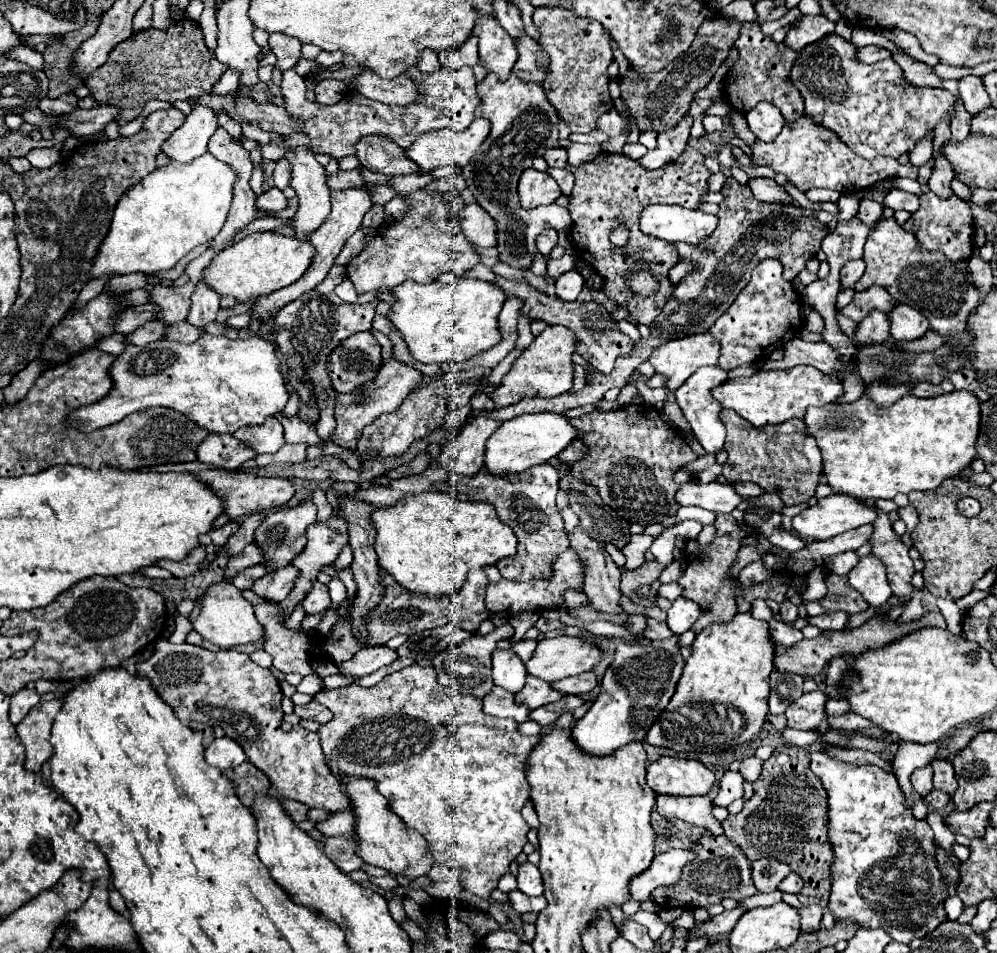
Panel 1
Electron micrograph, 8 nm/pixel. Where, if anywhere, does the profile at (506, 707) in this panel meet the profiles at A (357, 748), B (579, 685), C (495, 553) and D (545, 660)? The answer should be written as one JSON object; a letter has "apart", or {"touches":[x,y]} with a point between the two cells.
{"A":{"touches":[494,715]},"B":"apart","C":"apart","D":"apart"}

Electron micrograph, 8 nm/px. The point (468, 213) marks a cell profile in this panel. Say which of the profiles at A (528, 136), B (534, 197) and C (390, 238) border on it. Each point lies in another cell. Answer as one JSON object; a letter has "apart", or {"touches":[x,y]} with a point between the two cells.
{"A":{"touches":[492,218]},"B":"apart","C":{"touches":[458,224]}}

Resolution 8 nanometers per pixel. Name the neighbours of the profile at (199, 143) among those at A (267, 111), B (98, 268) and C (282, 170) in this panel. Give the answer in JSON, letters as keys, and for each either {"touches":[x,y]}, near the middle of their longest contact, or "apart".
{"A":{"touches":[207,107]},"B":{"touches":[188,163]},"C":"apart"}

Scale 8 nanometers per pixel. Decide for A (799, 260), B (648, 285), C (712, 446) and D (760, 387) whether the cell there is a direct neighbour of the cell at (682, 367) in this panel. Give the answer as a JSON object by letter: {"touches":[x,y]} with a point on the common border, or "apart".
{"A":{"touches":[674,339]},"B":"apart","C":{"touches":[693,373]},"D":"apart"}

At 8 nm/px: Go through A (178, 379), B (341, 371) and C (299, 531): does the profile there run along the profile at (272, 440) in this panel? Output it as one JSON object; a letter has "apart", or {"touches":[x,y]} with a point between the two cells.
{"A":{"touches":[253,425]},"B":"apart","C":"apart"}

